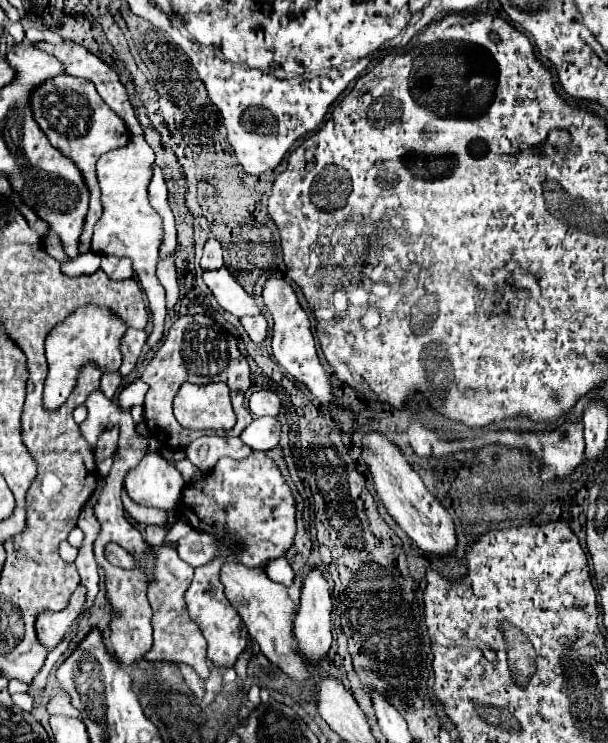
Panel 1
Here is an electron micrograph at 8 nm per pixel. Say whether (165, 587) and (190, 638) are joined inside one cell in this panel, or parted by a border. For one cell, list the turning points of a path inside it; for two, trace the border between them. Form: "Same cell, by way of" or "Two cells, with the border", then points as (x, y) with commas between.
Same cell, by way of (183, 620)

